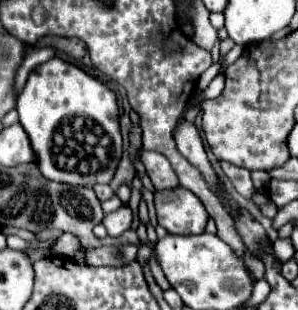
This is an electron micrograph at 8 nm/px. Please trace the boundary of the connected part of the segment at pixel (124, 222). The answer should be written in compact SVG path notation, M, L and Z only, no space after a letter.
M122 205L118 211L108 213L102 223L104 223L104 227L108 229L108 235L110 235L110 237L118 237L118 235L122 235L124 231L130 229L132 219L134 219L132 209L130 209L128 205Z

